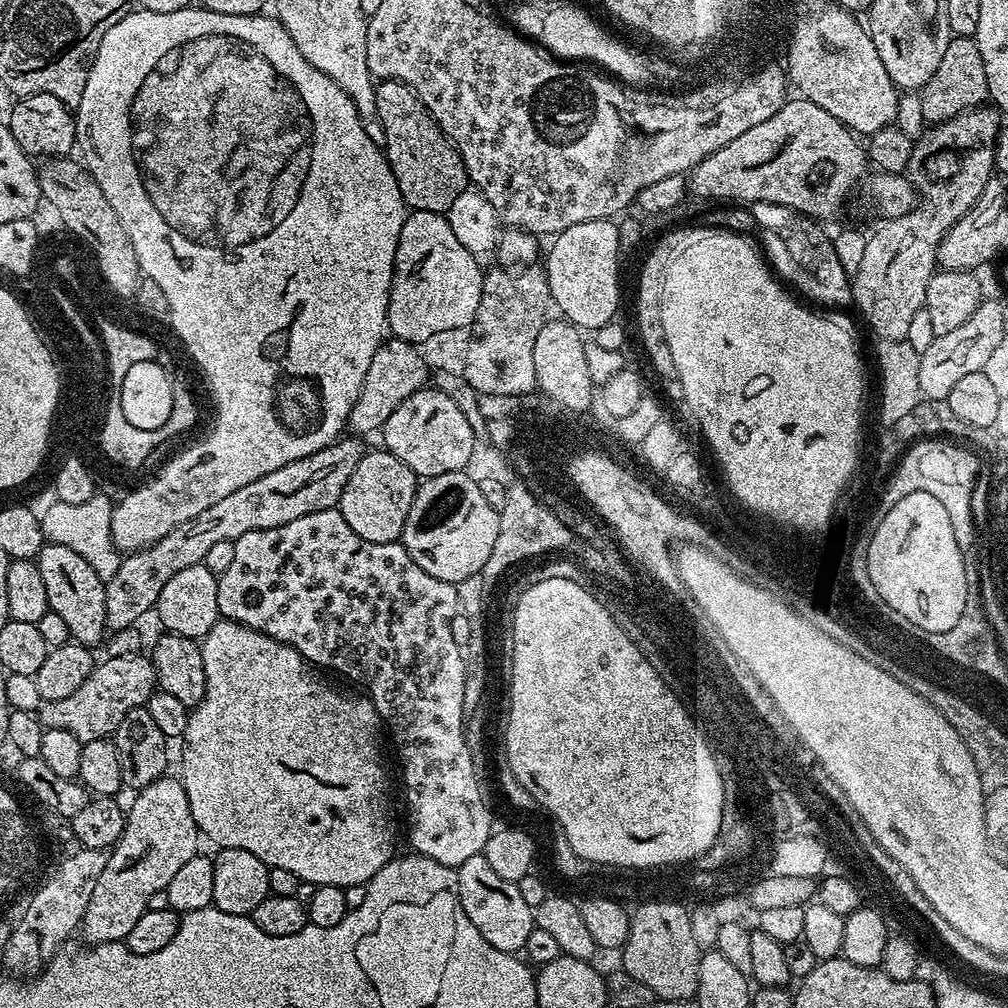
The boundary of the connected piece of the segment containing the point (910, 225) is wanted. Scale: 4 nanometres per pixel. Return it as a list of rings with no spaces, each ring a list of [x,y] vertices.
[[[981,106],[979,108],[971,108],[968,112],[958,114],[953,120],[947,120],[941,124],[933,124],[925,127],[922,133],[915,138],[912,153],[909,156],[909,162],[906,169],[906,177],[918,193],[918,199],[915,201],[915,207],[912,207],[908,213],[902,214],[901,217],[885,219],[884,225],[877,230],[876,233],[871,233],[866,242],[866,251],[862,257],[862,262],[858,266],[858,274],[854,274],[850,279],[852,281],[852,304],[914,304],[914,308],[923,308],[926,302],[926,286],[930,286],[930,278],[938,270],[936,251],[939,250],[939,244],[943,240],[943,236],[951,230],[956,222],[964,214],[971,210],[975,202],[978,201],[979,195],[982,194],[983,187],[986,186],[989,179],[994,176],[996,166],[996,138],[1000,134],[1002,127],[1001,113],[992,106]]]

